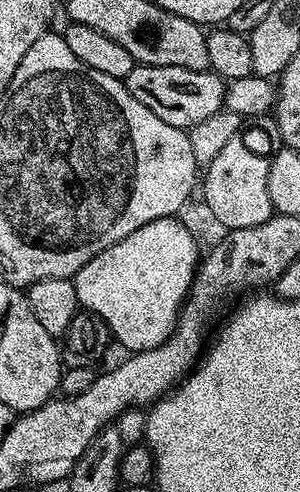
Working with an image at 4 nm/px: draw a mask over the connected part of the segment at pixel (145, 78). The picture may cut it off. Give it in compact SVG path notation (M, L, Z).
M137 64L126 76L125 85L141 105L147 106L151 114L159 114L167 126L188 130L225 108L226 81L212 70L196 72L183 66Z

